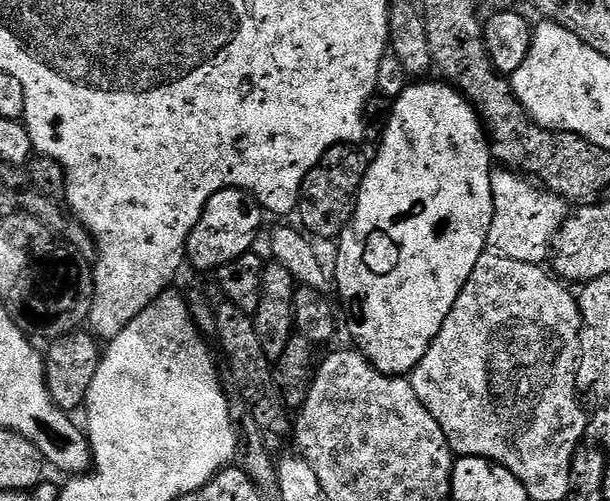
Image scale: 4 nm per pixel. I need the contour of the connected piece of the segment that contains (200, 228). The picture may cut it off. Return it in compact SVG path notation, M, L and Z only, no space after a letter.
M223 189L206 203L196 225L188 232L186 257L196 269L220 269L253 248L256 232L260 229L262 210L255 197L242 189Z

